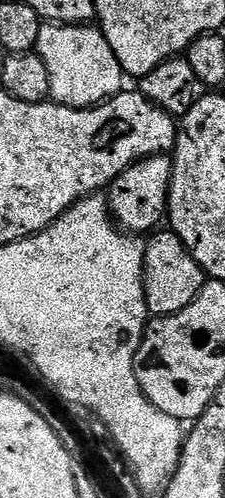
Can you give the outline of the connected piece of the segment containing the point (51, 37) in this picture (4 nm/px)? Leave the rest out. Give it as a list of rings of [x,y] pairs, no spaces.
[[[44,22],[37,54],[45,61],[45,69],[49,69],[49,85],[51,99],[66,107],[98,107],[112,95],[119,94],[125,87],[125,76],[113,49],[109,49],[109,41],[105,41],[103,32],[95,25],[69,27],[65,23]]]

